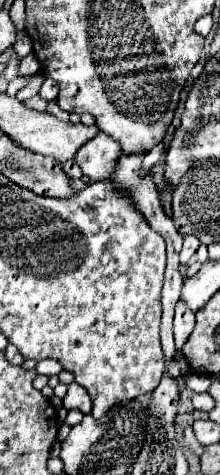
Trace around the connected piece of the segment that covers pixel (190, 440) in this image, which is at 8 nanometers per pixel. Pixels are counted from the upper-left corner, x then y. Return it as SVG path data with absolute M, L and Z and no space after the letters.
M187 426L184 430L184 440L187 447L192 451L197 457L200 457L203 453L203 447L197 441L192 426Z

